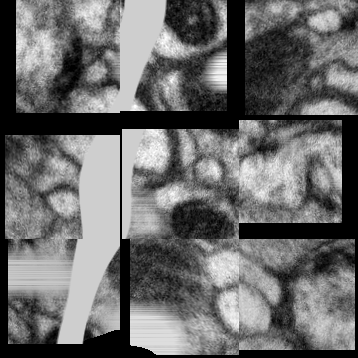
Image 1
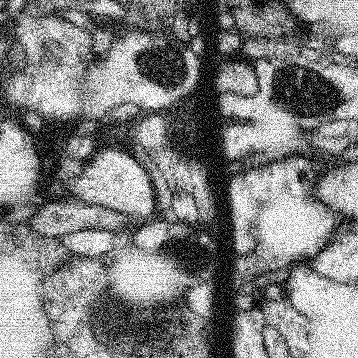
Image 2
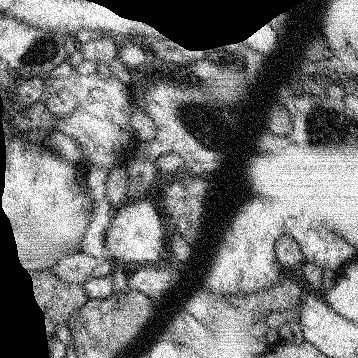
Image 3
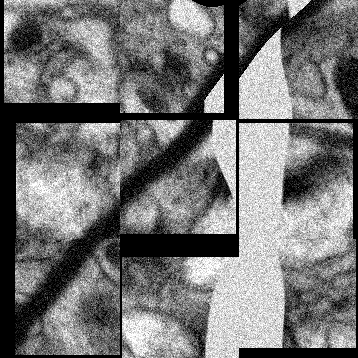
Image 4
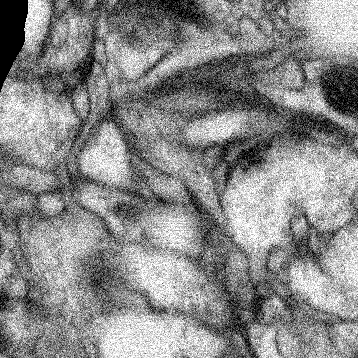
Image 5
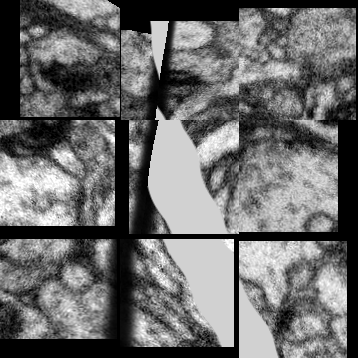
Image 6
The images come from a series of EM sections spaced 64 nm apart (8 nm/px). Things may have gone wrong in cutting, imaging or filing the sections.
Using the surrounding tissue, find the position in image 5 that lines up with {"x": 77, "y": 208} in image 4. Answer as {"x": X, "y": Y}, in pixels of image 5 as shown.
{"x": 49, "y": 125}

